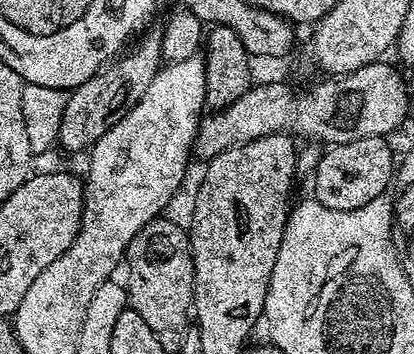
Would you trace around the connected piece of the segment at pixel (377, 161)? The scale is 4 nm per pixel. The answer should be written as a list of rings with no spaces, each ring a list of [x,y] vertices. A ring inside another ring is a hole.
[[[367,137],[325,148],[311,178],[316,192],[314,200],[322,203],[322,207],[330,207],[330,211],[354,211],[366,207],[370,199],[385,196],[389,192],[388,184],[391,186],[394,181],[394,161],[392,165],[392,149],[388,143],[383,137]]]

